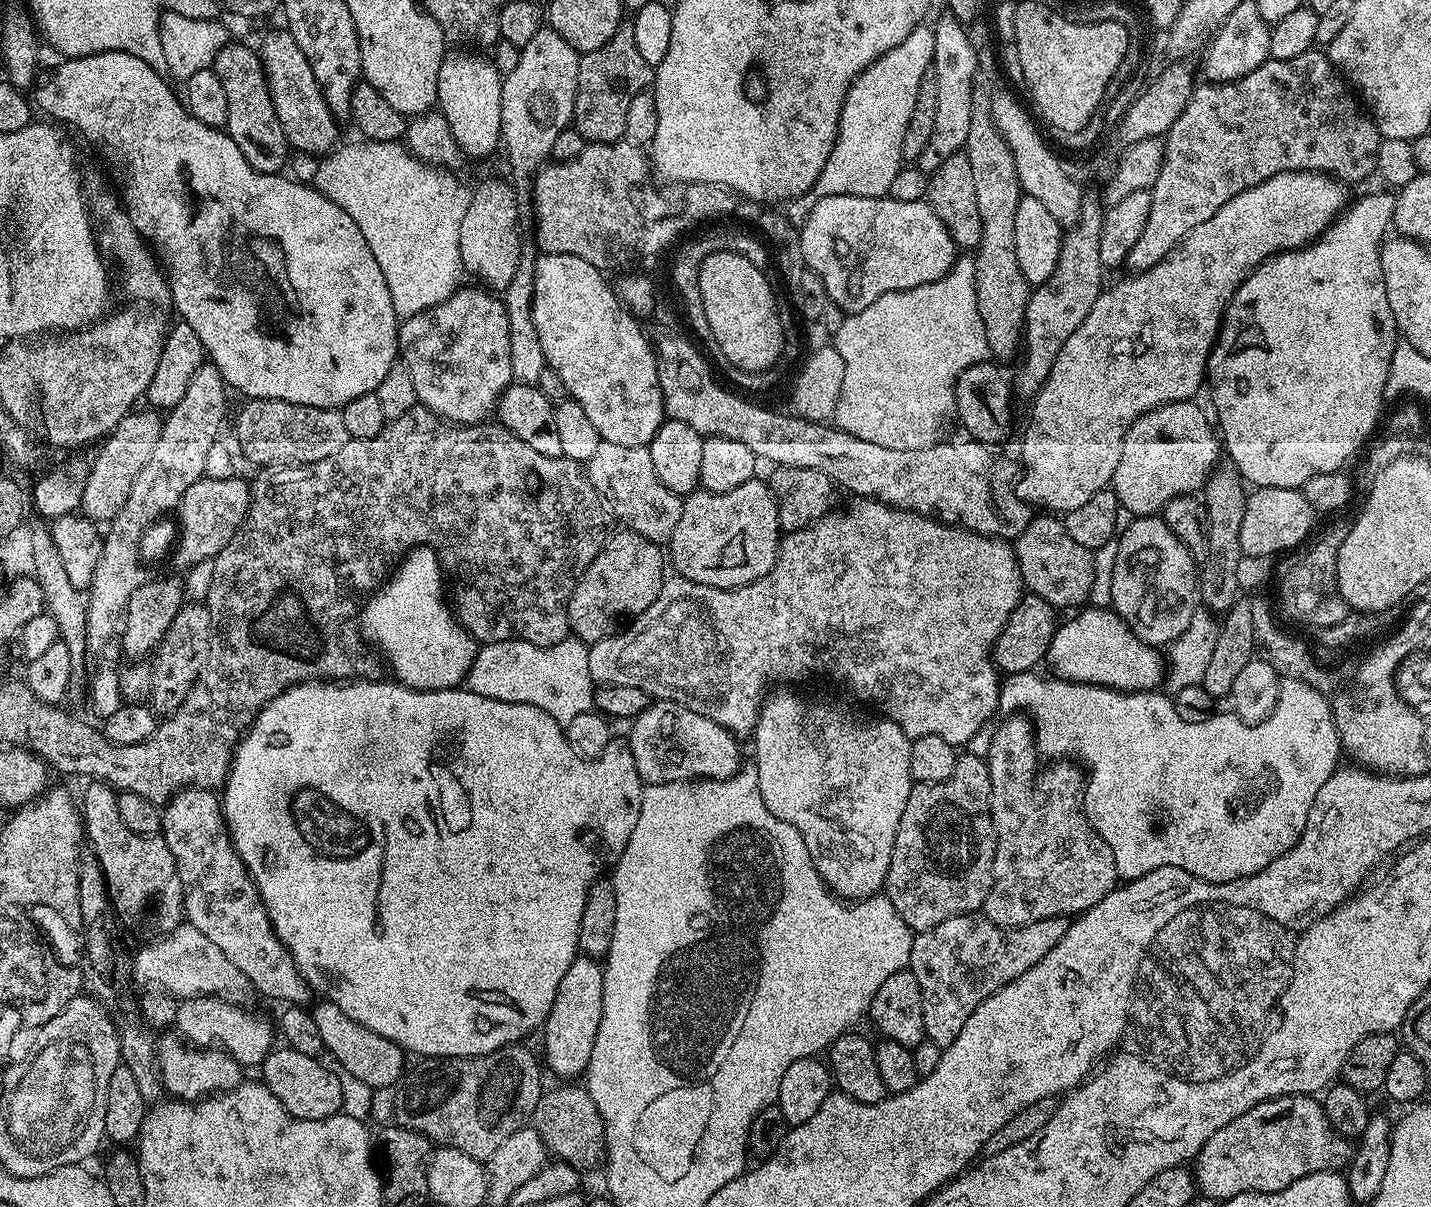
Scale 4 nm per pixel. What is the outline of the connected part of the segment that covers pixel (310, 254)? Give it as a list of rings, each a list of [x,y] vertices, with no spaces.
[[[124,51],[99,52],[93,56],[64,58],[59,62],[61,64],[49,76],[37,75],[30,92],[35,107],[39,111],[41,108],[48,115],[45,117],[61,125],[76,124],[77,130],[100,151],[101,158],[112,167],[112,172],[116,175],[118,195],[130,222],[141,238],[154,249],[167,275],[171,307],[176,307],[176,312],[180,315],[177,317],[189,324],[194,329],[194,334],[198,334],[207,359],[220,371],[225,385],[232,390],[237,388],[244,398],[285,400],[302,406],[337,410],[362,394],[375,392],[378,382],[386,378],[386,370],[390,370],[390,366],[398,360],[398,317],[394,302],[390,302],[386,278],[382,278],[382,266],[378,266],[378,258],[370,254],[370,246],[366,246],[366,238],[362,238],[362,230],[358,230],[354,218],[350,218],[350,214],[346,214],[342,206],[330,202],[330,198],[307,183],[295,184],[294,181],[287,180],[284,174],[254,170],[254,166],[246,162],[242,150],[227,132],[219,127],[204,125],[192,116],[181,97],[172,93],[173,85],[161,73],[146,66],[140,56],[126,54]]]

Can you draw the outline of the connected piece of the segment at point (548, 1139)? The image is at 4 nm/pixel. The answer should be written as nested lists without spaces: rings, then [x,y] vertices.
[[[564,1082],[561,1088],[552,1088],[541,1095],[538,1106],[530,1117],[531,1127],[542,1138],[545,1148],[559,1161],[569,1164],[571,1168],[587,1170],[606,1156],[604,1146],[604,1123],[594,1098],[590,1098],[587,1087],[576,1082]]]

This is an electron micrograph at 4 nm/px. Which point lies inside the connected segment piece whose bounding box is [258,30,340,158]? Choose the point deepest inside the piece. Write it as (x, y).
(310, 126)

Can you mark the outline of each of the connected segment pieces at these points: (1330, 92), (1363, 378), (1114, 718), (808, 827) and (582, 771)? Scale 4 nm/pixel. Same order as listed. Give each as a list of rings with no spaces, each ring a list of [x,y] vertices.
[[[1319,51],[1298,54],[1298,58],[1289,60],[1269,58],[1265,64],[1258,66],[1258,70],[1246,74],[1246,78],[1229,84],[1204,82],[1201,88],[1199,85],[1193,91],[1182,114],[1178,114],[1174,126],[1170,126],[1163,137],[1162,174],[1158,174],[1158,182],[1154,182],[1150,190],[1150,218],[1146,218],[1146,230],[1142,230],[1142,238],[1134,242],[1134,250],[1130,250],[1126,261],[1133,273],[1150,270],[1165,260],[1195,228],[1214,218],[1216,211],[1226,206],[1230,198],[1266,182],[1268,178],[1274,178],[1276,174],[1322,172],[1353,186],[1376,172],[1376,155],[1382,139],[1376,121],[1362,107],[1332,61]]]
[[[1372,192],[1362,197],[1356,205],[1353,203],[1347,211],[1337,216],[1336,222],[1324,231],[1323,237],[1316,243],[1297,248],[1295,252],[1279,252],[1259,264],[1242,282],[1242,286],[1238,286],[1224,309],[1224,321],[1216,335],[1216,345],[1208,355],[1206,380],[1209,385],[1212,383],[1212,404],[1216,407],[1214,420],[1222,437],[1223,451],[1249,485],[1256,488],[1303,489],[1304,484],[1314,478],[1314,474],[1341,471],[1345,467],[1344,463],[1359,450],[1360,444],[1367,442],[1368,435],[1375,430],[1380,420],[1380,411],[1386,405],[1384,387],[1398,341],[1394,314],[1390,314],[1390,302],[1386,299],[1386,282],[1380,261],[1380,245],[1386,236],[1384,231],[1389,231],[1396,205],[1395,195],[1388,192]]]
[[[1035,671],[1014,672],[1003,677],[1000,685],[1000,708],[1008,714],[1016,714],[1026,710],[1036,733],[1036,747],[1039,755],[1056,756],[1052,758],[1072,758],[1084,760],[1083,767],[1087,769],[1082,807],[1088,825],[1110,846],[1110,854],[1114,854],[1114,866],[1117,877],[1127,882],[1137,880],[1150,870],[1158,870],[1162,866],[1178,866],[1186,870],[1191,876],[1206,880],[1210,884],[1241,880],[1261,872],[1274,858],[1286,854],[1300,841],[1302,830],[1306,830],[1306,818],[1310,814],[1310,806],[1314,806],[1314,798],[1318,790],[1326,783],[1341,763],[1342,745],[1336,723],[1332,717],[1332,706],[1327,695],[1320,693],[1314,686],[1307,685],[1300,680],[1281,679],[1280,697],[1276,709],[1262,722],[1244,724],[1235,714],[1220,716],[1214,714],[1206,718],[1206,722],[1182,722],[1178,718],[1178,710],[1171,699],[1163,696],[1163,691],[1149,690],[1146,692],[1120,692],[1117,688],[1104,688],[1100,684],[1076,684],[1073,680],[1047,678],[1036,676]]]
[[[776,692],[765,699],[760,708],[760,718],[756,722],[754,739],[756,739],[756,761],[754,767],[758,774],[758,790],[762,794],[762,802],[766,802],[766,810],[774,814],[774,818],[782,818],[802,834],[806,842],[806,850],[810,850],[810,858],[816,867],[816,873],[824,879],[824,885],[829,892],[848,902],[867,900],[869,896],[877,895],[884,887],[884,879],[890,870],[890,854],[894,850],[894,838],[898,834],[898,822],[902,818],[902,810],[906,810],[906,798],[910,798],[910,790],[913,786],[910,774],[910,750],[912,741],[892,720],[875,718],[867,720],[864,716],[852,712],[848,704],[840,700],[807,700],[796,692]]]
[[[387,679],[365,680],[355,682],[309,682],[296,684],[282,694],[278,694],[257,716],[252,717],[246,734],[240,737],[236,751],[232,753],[232,768],[228,771],[228,781],[222,789],[222,807],[224,820],[232,833],[232,844],[236,853],[247,866],[277,938],[288,947],[288,953],[294,958],[298,970],[308,981],[308,987],[313,990],[321,988],[327,999],[342,1010],[354,1022],[374,1030],[374,1034],[382,1034],[382,1038],[390,1038],[405,1053],[417,1052],[420,1058],[435,1058],[437,1056],[485,1056],[509,1044],[520,1044],[523,1036],[532,1031],[543,1029],[548,1020],[550,1006],[554,1006],[554,998],[558,994],[558,985],[566,970],[570,970],[570,962],[574,962],[580,952],[580,927],[582,926],[582,910],[586,906],[588,891],[595,880],[601,879],[609,870],[615,869],[622,858],[622,850],[626,850],[626,842],[630,842],[630,834],[634,834],[634,826],[638,823],[638,814],[642,810],[642,794],[645,783],[638,774],[638,766],[634,766],[634,754],[630,750],[627,739],[614,738],[606,746],[606,750],[597,760],[584,760],[574,750],[568,741],[567,731],[557,720],[550,718],[546,710],[538,710],[538,706],[530,706],[522,702],[498,702],[494,698],[482,698],[482,694],[469,692],[467,687],[457,686],[446,690],[430,690],[423,692],[417,688],[408,688],[399,682],[387,684]]]

